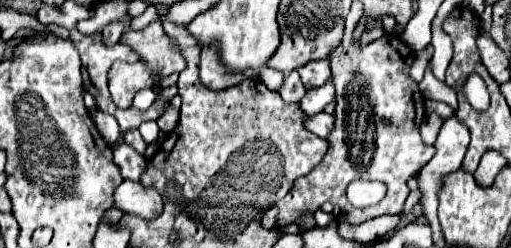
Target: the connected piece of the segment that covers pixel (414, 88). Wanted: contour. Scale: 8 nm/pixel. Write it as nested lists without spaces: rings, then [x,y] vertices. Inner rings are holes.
[[[358,22],[352,46],[346,52],[342,46],[338,46],[330,54],[330,66],[336,84],[336,126],[326,138],[330,148],[324,160],[310,174],[300,176],[294,182],[290,192],[278,202],[278,209],[272,207],[265,212],[261,220],[265,229],[286,226],[304,214],[314,214],[324,202],[334,206],[334,216],[338,222],[350,224],[360,224],[382,214],[398,214],[410,194],[406,186],[408,178],[416,176],[424,162],[428,162],[434,154],[434,146],[426,146],[418,132],[426,110],[418,82],[414,82],[410,76],[414,62],[412,48],[392,36],[374,40],[360,48],[356,40],[362,34],[362,28],[364,24]],[[382,118],[390,118],[390,126],[384,126]],[[356,178],[384,182],[388,186],[384,200],[368,208],[350,206],[346,200],[346,188]]]

